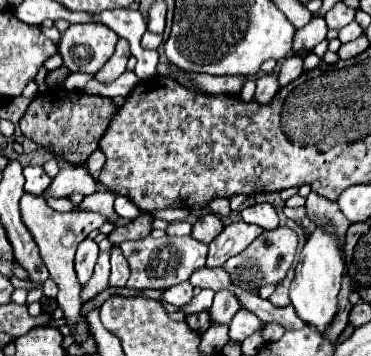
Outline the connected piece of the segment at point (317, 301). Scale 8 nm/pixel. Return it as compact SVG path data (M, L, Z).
M315 227L315 231L307 237L307 243L301 249L299 265L295 267L295 279L291 283L291 303L297 315L319 329L323 333L331 323L337 311L337 293L341 289L345 273L345 263L339 247L339 235L335 231L327 231L325 227Z

